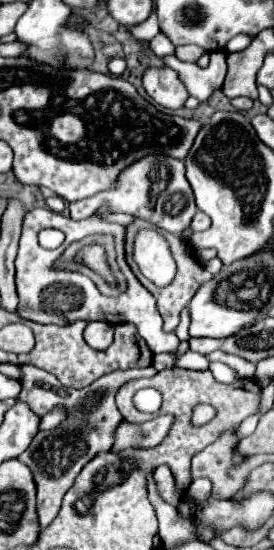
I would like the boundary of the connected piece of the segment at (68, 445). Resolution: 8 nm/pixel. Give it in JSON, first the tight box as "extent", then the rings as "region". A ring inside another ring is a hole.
{"extent":[19,366,157,528],"region":[[[153,366],[141,368],[141,370],[115,370],[107,376],[101,376],[97,382],[93,382],[91,386],[81,388],[81,390],[65,386],[65,392],[61,392],[61,400],[53,400],[53,404],[45,404],[45,400],[41,400],[41,404],[37,404],[37,408],[33,408],[33,404],[29,404],[31,410],[37,414],[47,414],[57,404],[67,406],[67,412],[69,412],[69,420],[65,420],[65,424],[59,424],[57,428],[53,428],[49,432],[39,432],[35,436],[35,440],[31,442],[31,446],[19,456],[19,460],[31,468],[35,484],[37,484],[37,514],[39,514],[41,528],[45,528],[53,522],[53,518],[57,516],[57,512],[61,508],[61,500],[63,500],[65,492],[73,486],[81,468],[97,452],[105,452],[113,446],[113,434],[121,422],[121,414],[115,404],[115,394],[119,392],[119,388],[129,380],[151,378],[155,374],[157,374],[157,370]]]}

